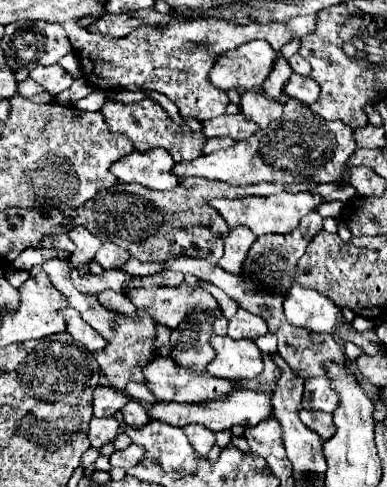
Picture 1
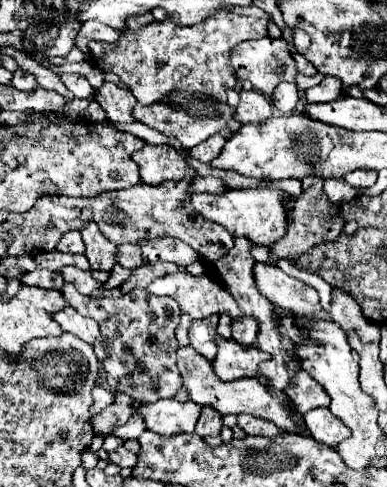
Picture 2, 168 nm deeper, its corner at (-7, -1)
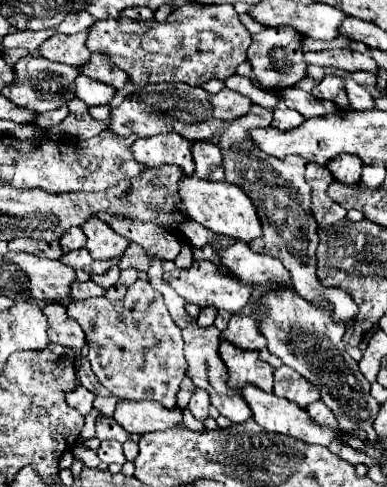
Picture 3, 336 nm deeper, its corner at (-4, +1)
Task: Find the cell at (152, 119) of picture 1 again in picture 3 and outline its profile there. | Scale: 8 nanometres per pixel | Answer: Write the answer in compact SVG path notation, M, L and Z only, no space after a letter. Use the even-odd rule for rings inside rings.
M92 53L90 59L82 65L82 73L96 79L96 81L102 81L102 83L108 83L108 85L114 85L118 91L124 87L128 75L116 67L108 55L102 55L102 53Z

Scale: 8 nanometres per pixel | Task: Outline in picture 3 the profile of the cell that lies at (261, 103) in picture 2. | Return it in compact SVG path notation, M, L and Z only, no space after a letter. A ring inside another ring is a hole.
M224 87L220 93L210 95L210 105L214 107L214 117L220 121L232 121L238 119L240 115L248 113L248 107L252 105L252 101L228 87Z

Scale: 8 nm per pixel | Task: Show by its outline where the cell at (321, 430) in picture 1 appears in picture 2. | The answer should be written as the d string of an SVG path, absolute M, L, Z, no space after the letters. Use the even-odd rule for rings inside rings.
M319 407L319 409L311 409L309 413L303 415L305 425L311 433L311 437L327 447L339 445L339 441L347 439L351 433L349 429L343 425L341 419L337 419L327 407Z

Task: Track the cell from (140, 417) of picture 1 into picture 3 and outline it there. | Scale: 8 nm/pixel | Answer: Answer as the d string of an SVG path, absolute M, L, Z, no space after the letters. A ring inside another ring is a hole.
M98 417L96 419L96 437L100 441L106 441L106 439L116 439L120 443L128 441L128 433L112 419L112 417Z

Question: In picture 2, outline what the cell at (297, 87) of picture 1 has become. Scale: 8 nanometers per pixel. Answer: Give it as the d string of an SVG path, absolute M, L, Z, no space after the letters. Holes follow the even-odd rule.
M325 77L319 85L311 87L305 91L305 99L307 103L327 103L327 101L335 101L337 97L341 97L341 85L337 77Z

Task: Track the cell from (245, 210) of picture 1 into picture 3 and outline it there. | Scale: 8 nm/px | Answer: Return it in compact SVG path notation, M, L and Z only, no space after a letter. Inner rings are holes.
M182 175L178 183L180 201L188 211L188 217L202 223L206 229L228 235L240 241L250 243L252 239L262 235L262 225L256 215L256 209L252 207L252 201L244 195L244 191L228 181L202 181L196 179L196 175Z

